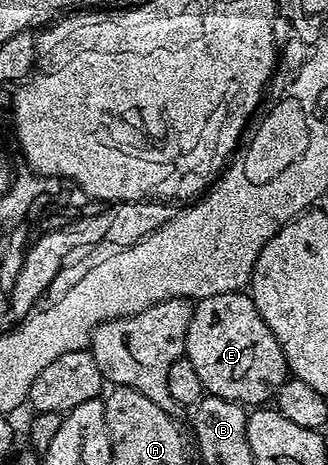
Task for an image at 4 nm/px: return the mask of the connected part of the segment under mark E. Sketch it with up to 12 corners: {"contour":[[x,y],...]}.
{"contour":[[244,291],[193,304],[205,394],[260,407],[290,370]]}

